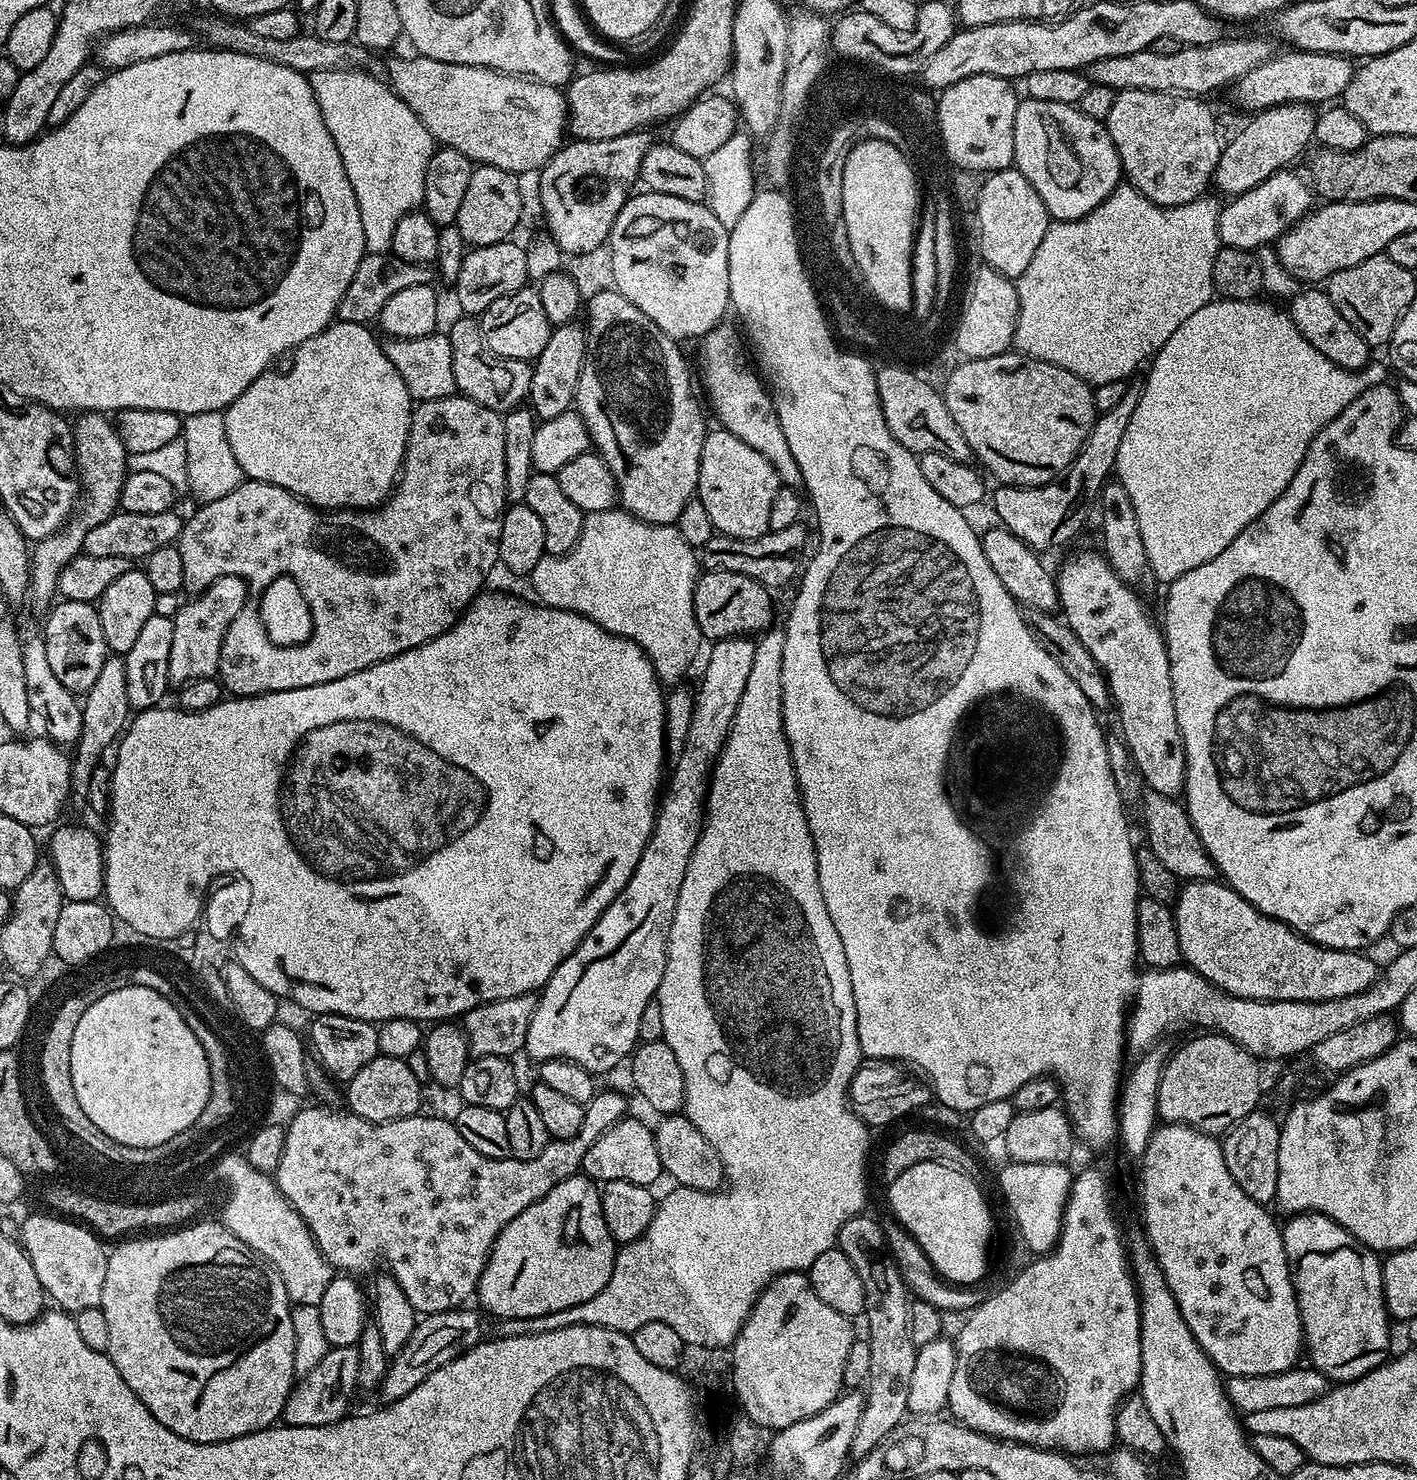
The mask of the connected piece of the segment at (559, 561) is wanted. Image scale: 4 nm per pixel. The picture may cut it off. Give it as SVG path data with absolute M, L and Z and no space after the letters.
M613 506L601 512L587 513L584 518L584 525L582 526L582 534L578 538L576 545L564 556L545 554L538 562L538 566L534 566L534 570L530 574L530 581L532 580L532 588L536 591L537 597L535 596L535 599L543 607L557 608L558 610L566 610L574 614L582 614L586 618L590 618L598 626L602 626L602 630L606 630L610 634L621 636L627 640L633 640L650 658L650 662L654 666L656 676L660 680L661 685L675 686L685 679L684 675L687 674L688 667L692 664L692 659L699 654L700 644L702 645L700 627L694 618L694 590L696 589L696 581L698 579L696 568L698 569L697 549L690 547L686 542L686 538L682 538L682 534L676 529L675 524L648 524L636 516L631 516L629 512Z

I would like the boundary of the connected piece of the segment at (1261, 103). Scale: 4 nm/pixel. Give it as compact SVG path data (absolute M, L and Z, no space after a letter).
M1284 51L1262 62L1262 66L1250 70L1250 74L1236 81L1234 85L1236 100L1242 107L1259 110L1273 108L1275 104L1297 102L1324 106L1329 102L1339 101L1343 97L1346 86L1350 86L1354 71L1353 61L1349 57L1335 56L1325 52Z

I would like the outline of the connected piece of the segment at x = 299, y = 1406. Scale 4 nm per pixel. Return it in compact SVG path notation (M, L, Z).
M356 1345L329 1347L328 1353L314 1366L312 1370L305 1373L292 1387L286 1400L286 1406L283 1407L281 1421L286 1425L294 1426L330 1426L334 1422L343 1420L349 1415L352 1404L352 1395L357 1395L358 1389L358 1350Z

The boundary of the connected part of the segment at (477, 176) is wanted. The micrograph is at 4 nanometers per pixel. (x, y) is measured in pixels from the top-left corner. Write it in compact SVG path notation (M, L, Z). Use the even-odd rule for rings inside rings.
M481 164L473 167L454 225L462 234L465 245L481 248L491 244L503 244L511 237L508 235L519 226L520 211L524 208L520 180L517 173L498 170L498 166Z

